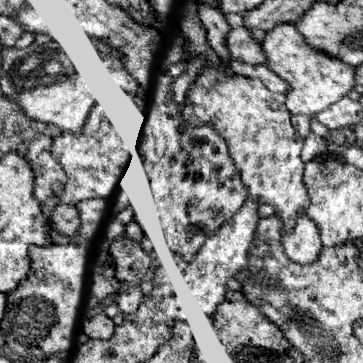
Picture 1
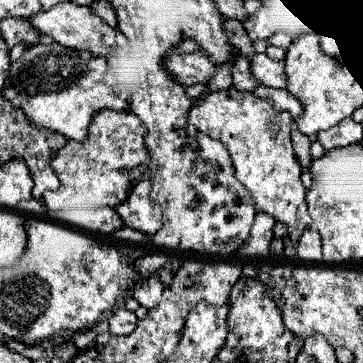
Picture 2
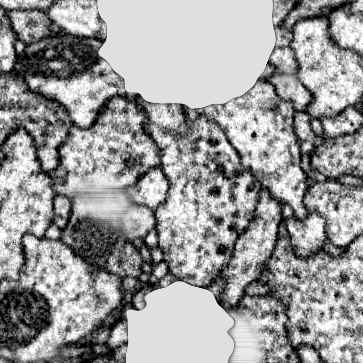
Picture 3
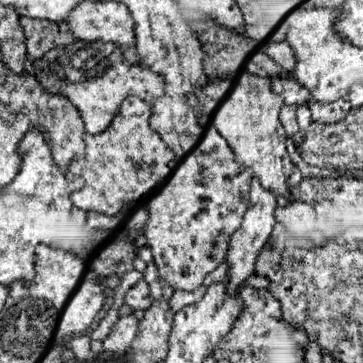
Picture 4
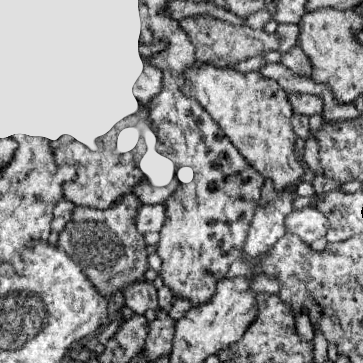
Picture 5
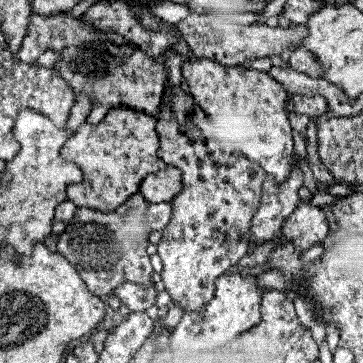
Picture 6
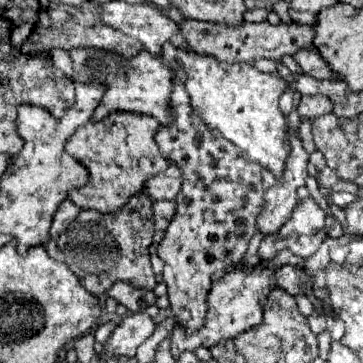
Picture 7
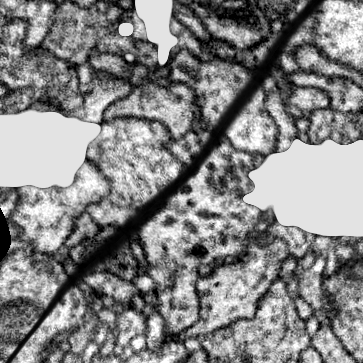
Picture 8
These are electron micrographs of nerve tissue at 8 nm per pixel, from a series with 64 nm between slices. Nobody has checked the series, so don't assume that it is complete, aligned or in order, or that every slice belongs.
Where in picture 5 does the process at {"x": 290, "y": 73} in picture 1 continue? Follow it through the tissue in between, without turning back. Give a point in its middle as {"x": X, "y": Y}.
{"x": 328, "y": 37}

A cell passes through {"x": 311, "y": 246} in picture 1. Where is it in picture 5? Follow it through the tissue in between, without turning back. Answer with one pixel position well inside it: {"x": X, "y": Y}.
{"x": 309, "y": 223}

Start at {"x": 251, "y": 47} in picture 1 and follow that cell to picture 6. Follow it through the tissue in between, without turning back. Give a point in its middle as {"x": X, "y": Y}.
{"x": 301, "y": 60}

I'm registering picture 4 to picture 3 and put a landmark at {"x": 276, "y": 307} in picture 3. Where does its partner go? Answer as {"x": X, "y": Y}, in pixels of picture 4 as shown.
{"x": 268, "y": 301}

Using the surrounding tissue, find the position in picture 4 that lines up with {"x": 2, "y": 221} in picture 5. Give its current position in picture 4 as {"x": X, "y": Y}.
{"x": 14, "y": 230}

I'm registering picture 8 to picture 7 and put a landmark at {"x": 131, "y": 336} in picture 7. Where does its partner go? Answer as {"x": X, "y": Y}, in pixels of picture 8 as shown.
{"x": 123, "y": 330}

